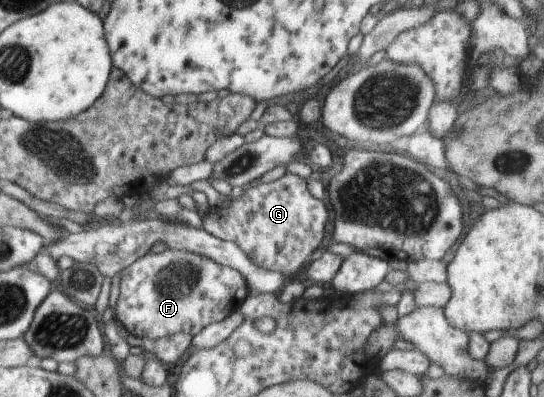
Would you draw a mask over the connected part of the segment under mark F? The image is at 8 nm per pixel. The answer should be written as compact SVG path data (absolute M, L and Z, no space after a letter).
M166 250L158 254L146 253L121 272L120 295L116 301L115 319L136 338L158 340L178 333L194 338L204 327L223 321L238 310L248 295L248 287L240 271L220 265L208 257L185 250Z

